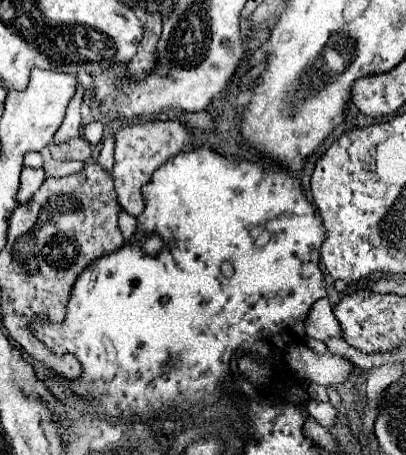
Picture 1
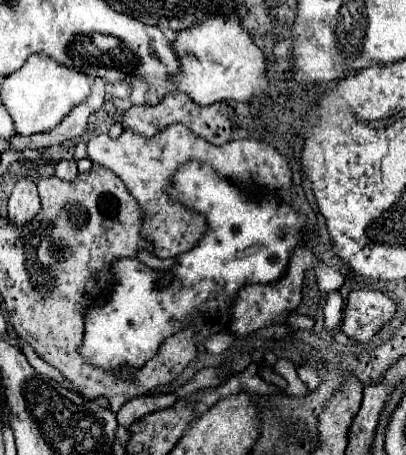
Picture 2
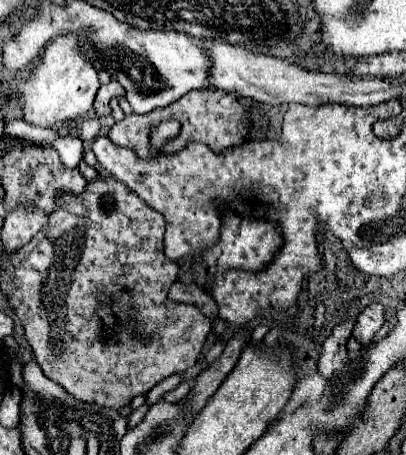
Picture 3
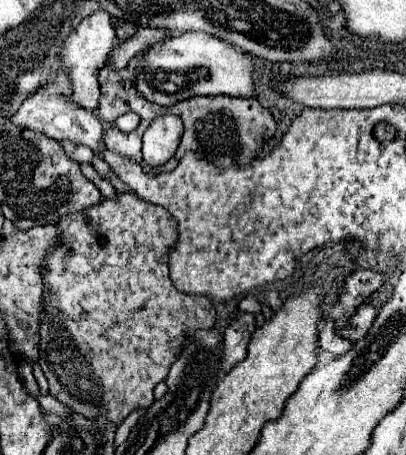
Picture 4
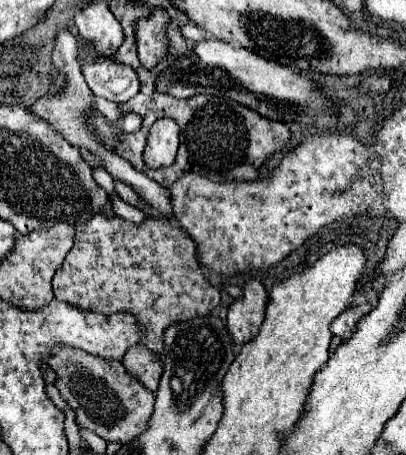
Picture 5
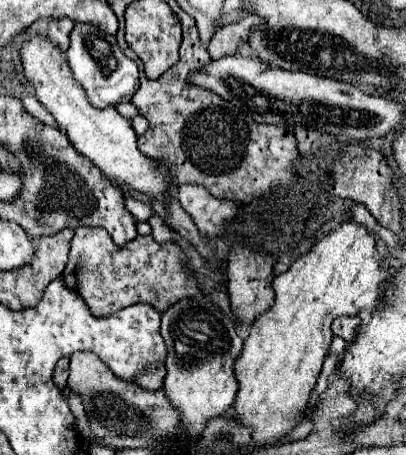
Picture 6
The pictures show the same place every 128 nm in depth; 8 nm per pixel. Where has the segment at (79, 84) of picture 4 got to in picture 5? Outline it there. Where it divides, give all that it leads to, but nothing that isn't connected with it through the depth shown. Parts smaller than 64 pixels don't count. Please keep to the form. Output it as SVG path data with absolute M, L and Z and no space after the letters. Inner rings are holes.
M92 4L76 14L78 38L94 46L96 56L110 56L122 44L122 26L106 4ZM96 100L96 106L98 106L98 112L102 116L106 116L110 122L116 122L120 118L120 114L122 114L118 110L118 106L114 102L110 102L110 100Z

